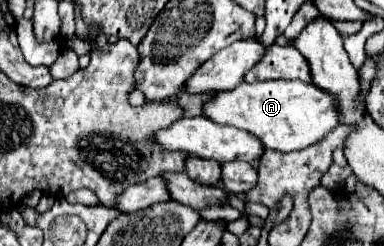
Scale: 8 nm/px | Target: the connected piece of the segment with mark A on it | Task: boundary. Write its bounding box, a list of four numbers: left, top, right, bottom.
[202,81,338,153]

